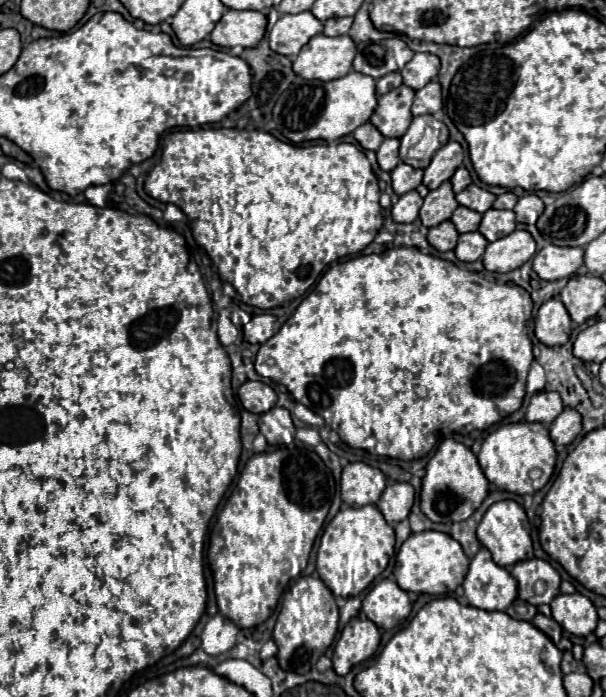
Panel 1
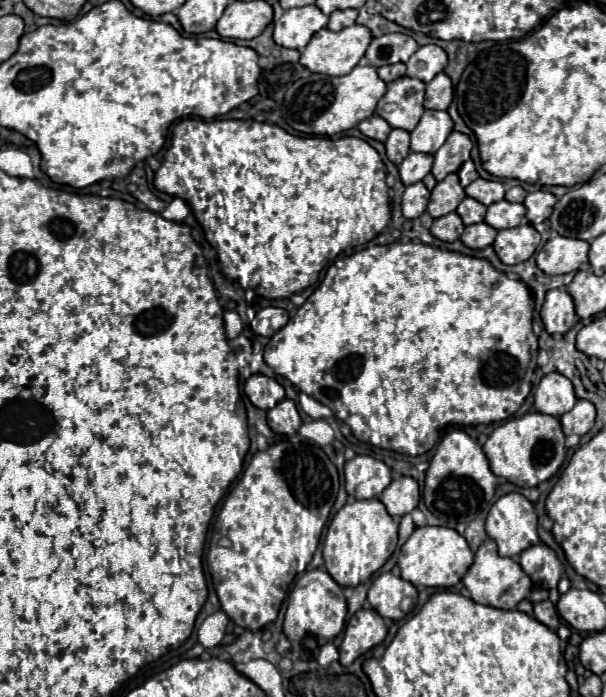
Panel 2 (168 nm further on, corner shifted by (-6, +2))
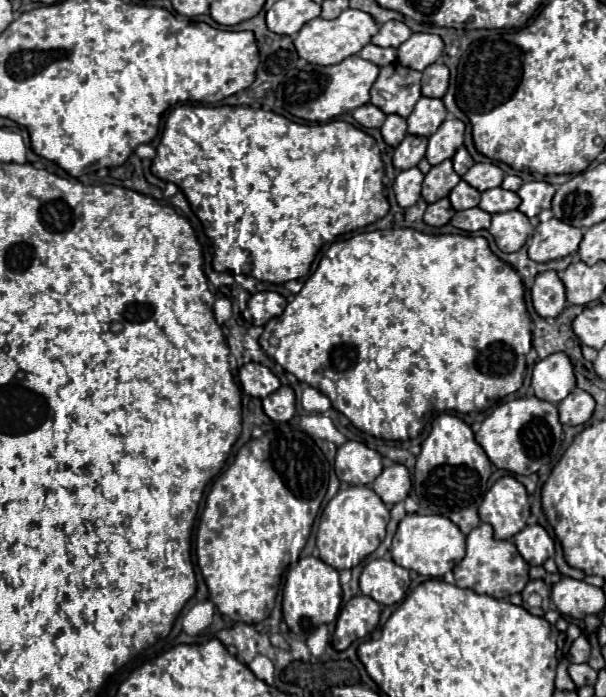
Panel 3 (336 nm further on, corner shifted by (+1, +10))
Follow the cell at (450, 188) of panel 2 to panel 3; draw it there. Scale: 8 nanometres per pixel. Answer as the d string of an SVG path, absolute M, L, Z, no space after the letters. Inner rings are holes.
M445 160L437 166L431 166L431 170L425 174L425 180L423 180L425 202L431 204L431 202L437 202L439 198L447 196L459 180L461 178L455 174L451 160Z

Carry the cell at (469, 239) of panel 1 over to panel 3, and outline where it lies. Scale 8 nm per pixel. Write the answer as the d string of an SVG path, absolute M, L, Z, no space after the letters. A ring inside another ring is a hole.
M469 208L469 210L455 212L455 216L451 218L451 226L463 232L477 232L481 228L489 228L489 224L491 224L491 214L481 208Z

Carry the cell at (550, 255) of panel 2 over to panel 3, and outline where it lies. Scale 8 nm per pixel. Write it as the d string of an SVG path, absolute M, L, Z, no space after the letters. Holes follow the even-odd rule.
M551 218L539 222L533 238L529 240L529 258L535 262L549 262L569 254L575 254L583 238L583 230Z

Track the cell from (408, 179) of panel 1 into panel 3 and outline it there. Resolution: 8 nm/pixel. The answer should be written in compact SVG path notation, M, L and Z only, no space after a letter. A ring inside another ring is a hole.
M407 134L405 140L395 148L393 154L393 166L397 170L407 170L419 164L419 160L425 156L427 150L427 138L425 136L413 136Z

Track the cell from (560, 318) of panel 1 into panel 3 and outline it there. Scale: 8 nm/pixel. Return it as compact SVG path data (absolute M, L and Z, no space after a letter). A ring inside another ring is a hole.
M553 270L537 274L535 284L531 288L531 296L533 296L533 306L537 314L543 318L555 318L567 308L565 286L559 280L557 272Z

